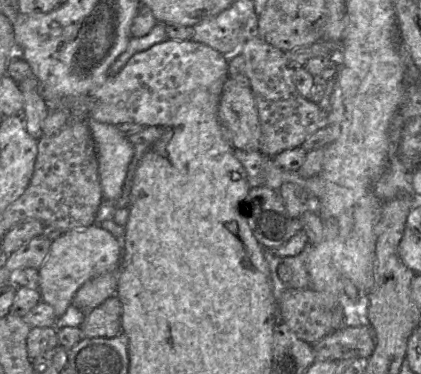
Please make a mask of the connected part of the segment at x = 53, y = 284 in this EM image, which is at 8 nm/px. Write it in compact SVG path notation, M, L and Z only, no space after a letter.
M96 225L64 232L52 242L50 251L39 271L41 299L54 309L56 316L62 316L70 306L78 289L88 280L106 272L118 274L121 260L121 243Z

